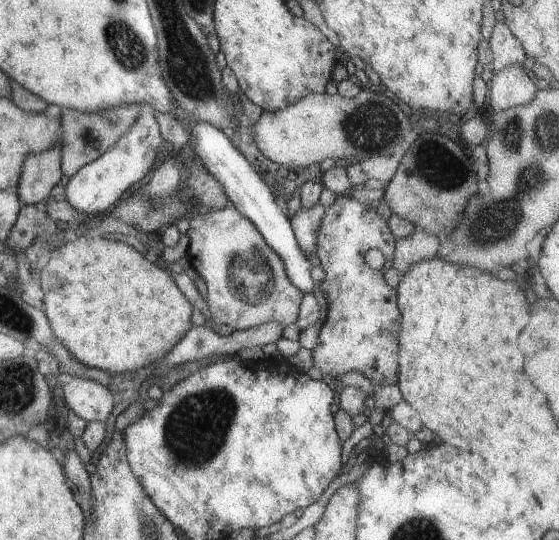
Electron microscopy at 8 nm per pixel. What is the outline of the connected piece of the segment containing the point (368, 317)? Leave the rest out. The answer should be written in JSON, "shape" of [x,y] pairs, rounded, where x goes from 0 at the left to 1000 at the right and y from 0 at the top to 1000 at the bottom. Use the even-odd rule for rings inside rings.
{"shape":[[[630,359],[601,363],[597,376],[583,383],[567,428],[567,472],[581,513],[571,531],[585,557],[585,589],[569,617],[569,635],[558,646],[562,678],[597,700],[623,689],[640,689],[664,706],[665,715],[692,715],[710,709],[714,689],[714,609],[717,576],[710,563],[710,535],[687,519],[687,504],[703,491],[710,443],[698,428],[694,409],[676,396],[669,381],[653,381]],[[662,461],[683,465],[689,485],[682,498],[667,498],[651,481]]]}

